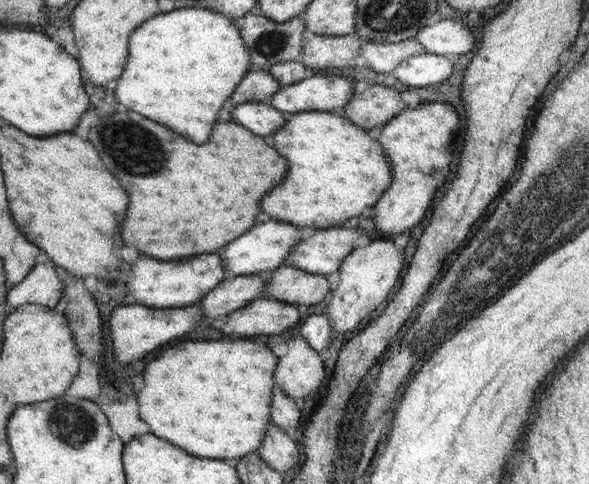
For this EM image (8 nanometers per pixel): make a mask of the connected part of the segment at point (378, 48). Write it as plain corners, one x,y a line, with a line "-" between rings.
415,38
398,43
364,43
360,46
360,56
368,61
368,67
376,73
391,73
400,62
424,53
427,53
426,49

